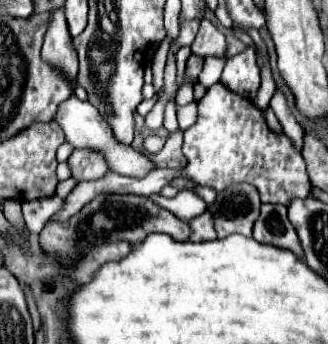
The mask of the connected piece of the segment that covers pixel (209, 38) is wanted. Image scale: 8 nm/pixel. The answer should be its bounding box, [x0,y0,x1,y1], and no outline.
[193,18,227,58]

